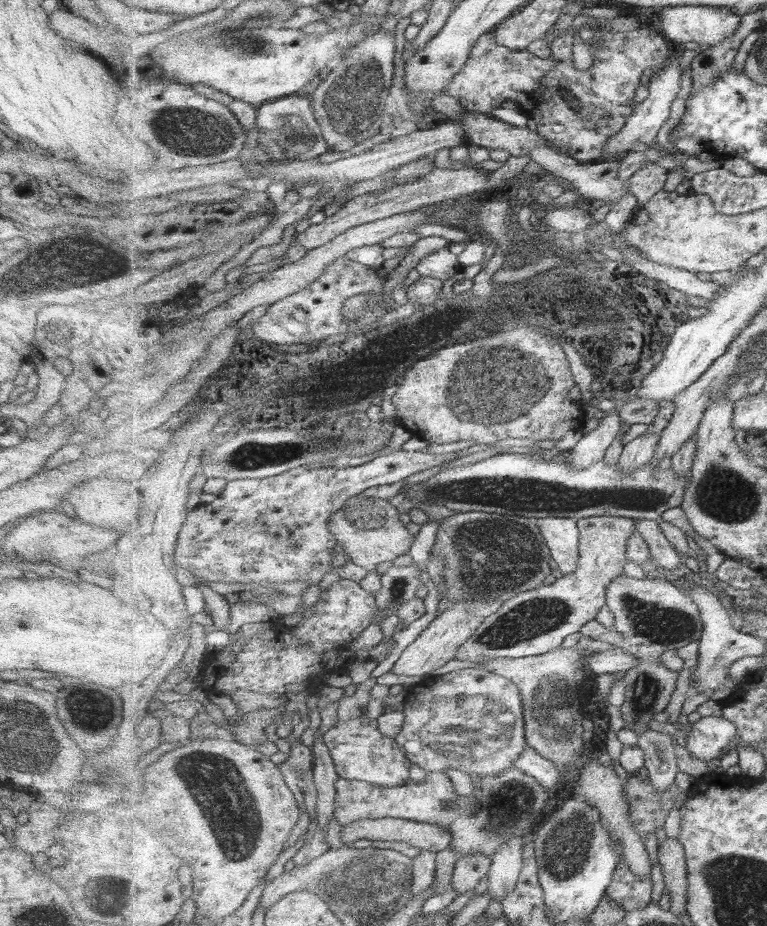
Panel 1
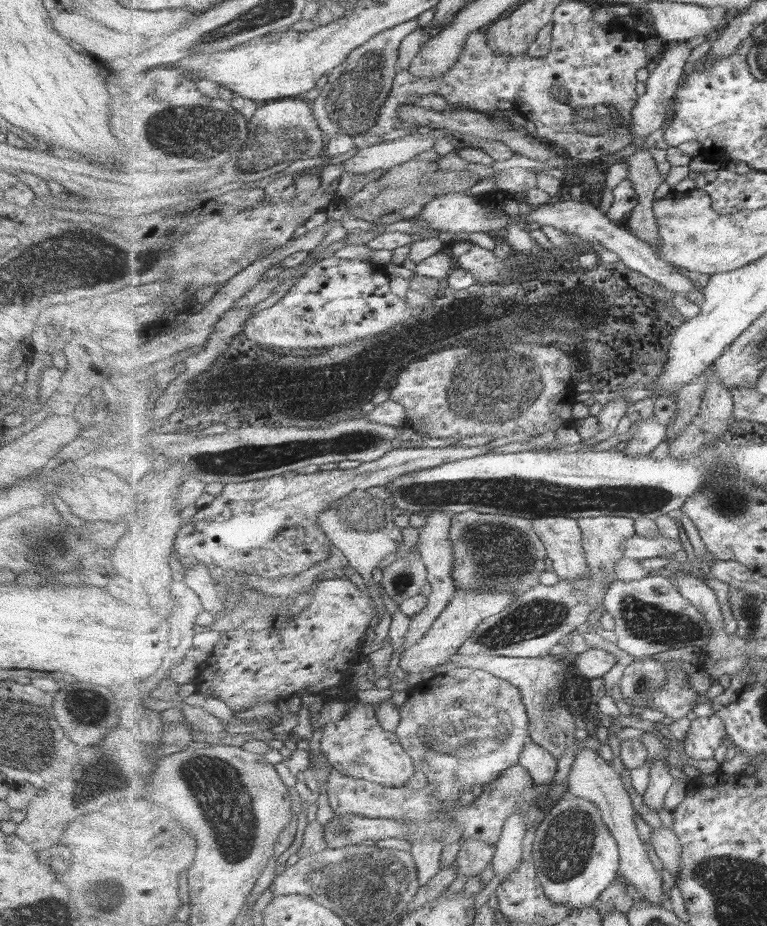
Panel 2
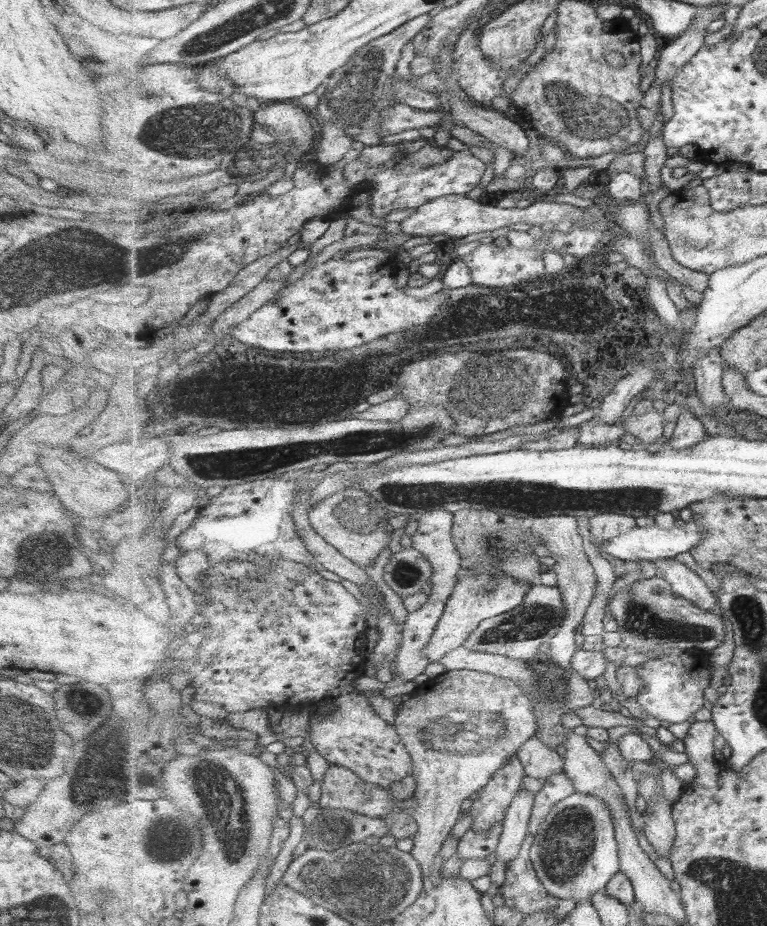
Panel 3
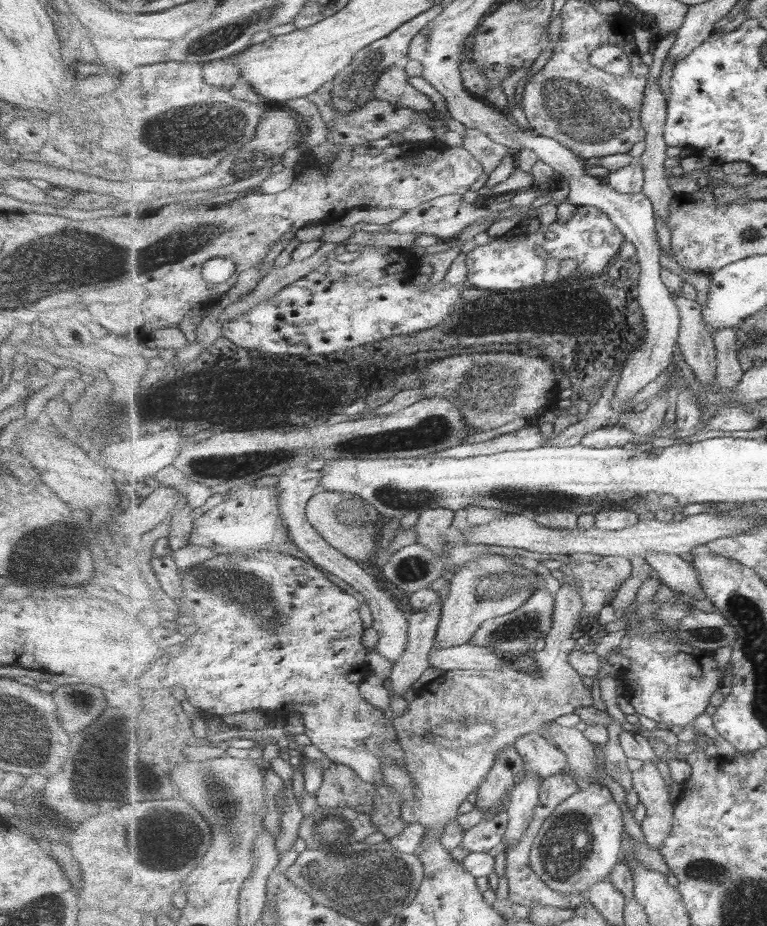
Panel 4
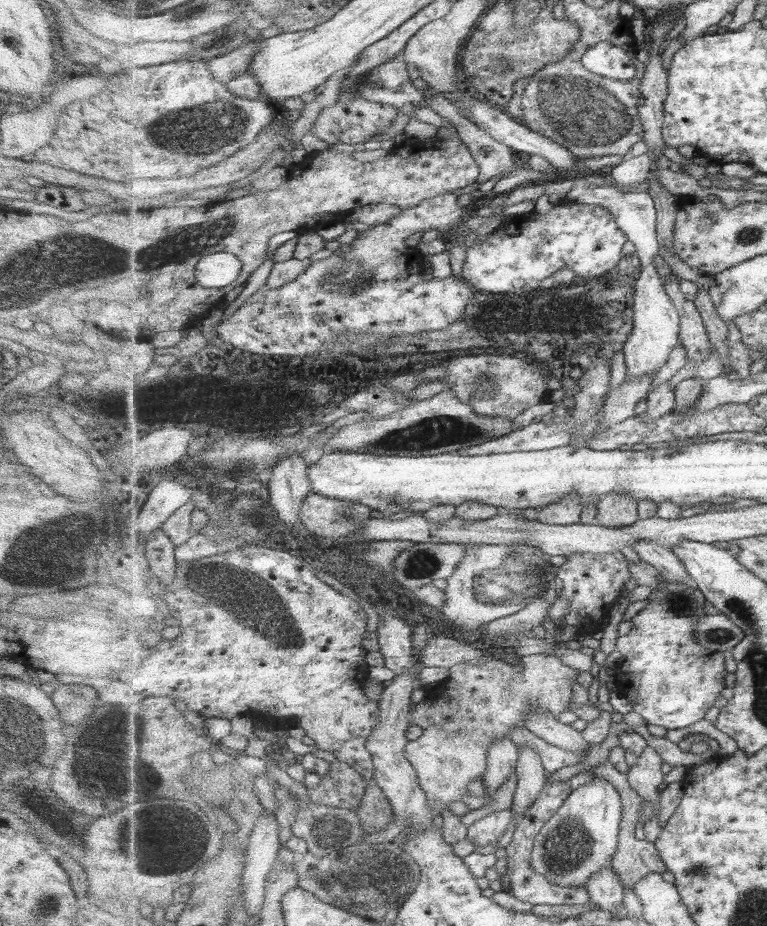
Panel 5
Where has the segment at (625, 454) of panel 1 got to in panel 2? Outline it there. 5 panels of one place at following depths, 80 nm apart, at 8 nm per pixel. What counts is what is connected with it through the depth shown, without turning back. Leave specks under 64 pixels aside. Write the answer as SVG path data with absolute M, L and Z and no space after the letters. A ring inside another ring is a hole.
M651 416L645 421L635 422L634 425L637 432L622 450L627 456L651 456L651 452L661 442L666 442L668 427L657 421L657 417Z

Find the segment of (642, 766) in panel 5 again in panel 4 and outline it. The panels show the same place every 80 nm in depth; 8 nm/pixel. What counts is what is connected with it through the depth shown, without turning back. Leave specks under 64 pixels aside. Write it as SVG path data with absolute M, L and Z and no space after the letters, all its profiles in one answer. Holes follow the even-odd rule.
M655 761L644 762L642 769L633 773L634 790L640 794L640 802L646 807L646 815L640 824L645 841L661 849L674 825L674 807L669 796L669 786L657 770Z

